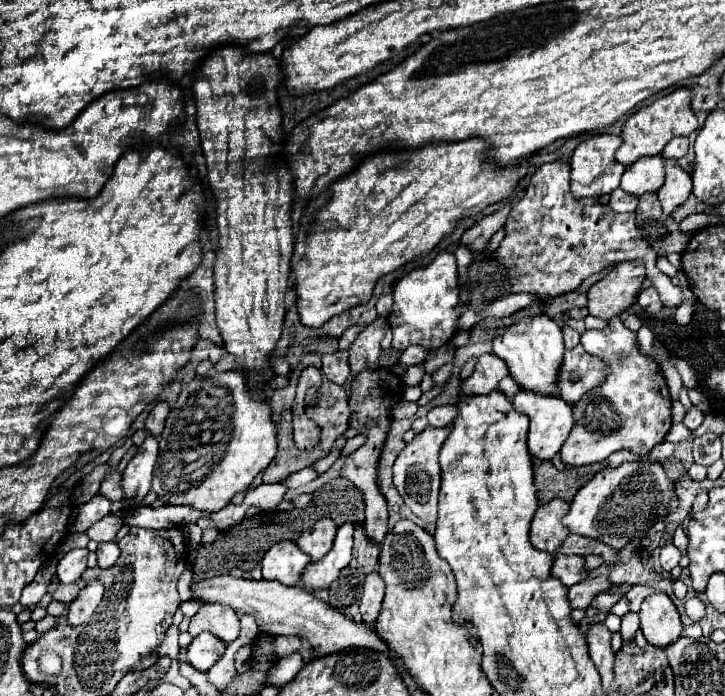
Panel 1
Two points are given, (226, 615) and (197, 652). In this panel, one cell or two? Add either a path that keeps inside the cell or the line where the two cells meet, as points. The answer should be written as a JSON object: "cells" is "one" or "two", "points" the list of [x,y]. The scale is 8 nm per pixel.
{"cells":"two","points":[[194,637],[201,634],[201,632],[209,631],[212,632],[215,636],[217,636],[218,639],[221,639],[222,643],[225,643],[226,645]]}

